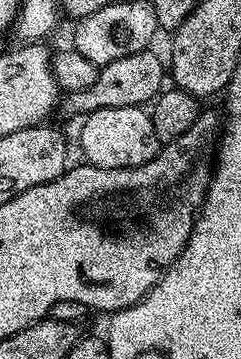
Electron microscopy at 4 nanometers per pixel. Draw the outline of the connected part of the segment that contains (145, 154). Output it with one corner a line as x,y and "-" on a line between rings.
108,107
95,113
85,114
78,141
89,164
101,169
131,169
153,159
159,151
160,142
156,127
152,127
149,112
142,107

